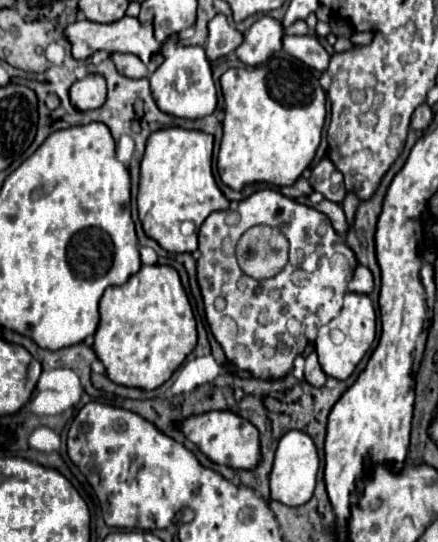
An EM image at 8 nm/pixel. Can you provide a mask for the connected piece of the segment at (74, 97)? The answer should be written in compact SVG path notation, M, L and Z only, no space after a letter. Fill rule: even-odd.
M88 74L84 80L76 80L70 91L70 102L76 110L84 112L100 108L106 100L106 84L98 74Z

